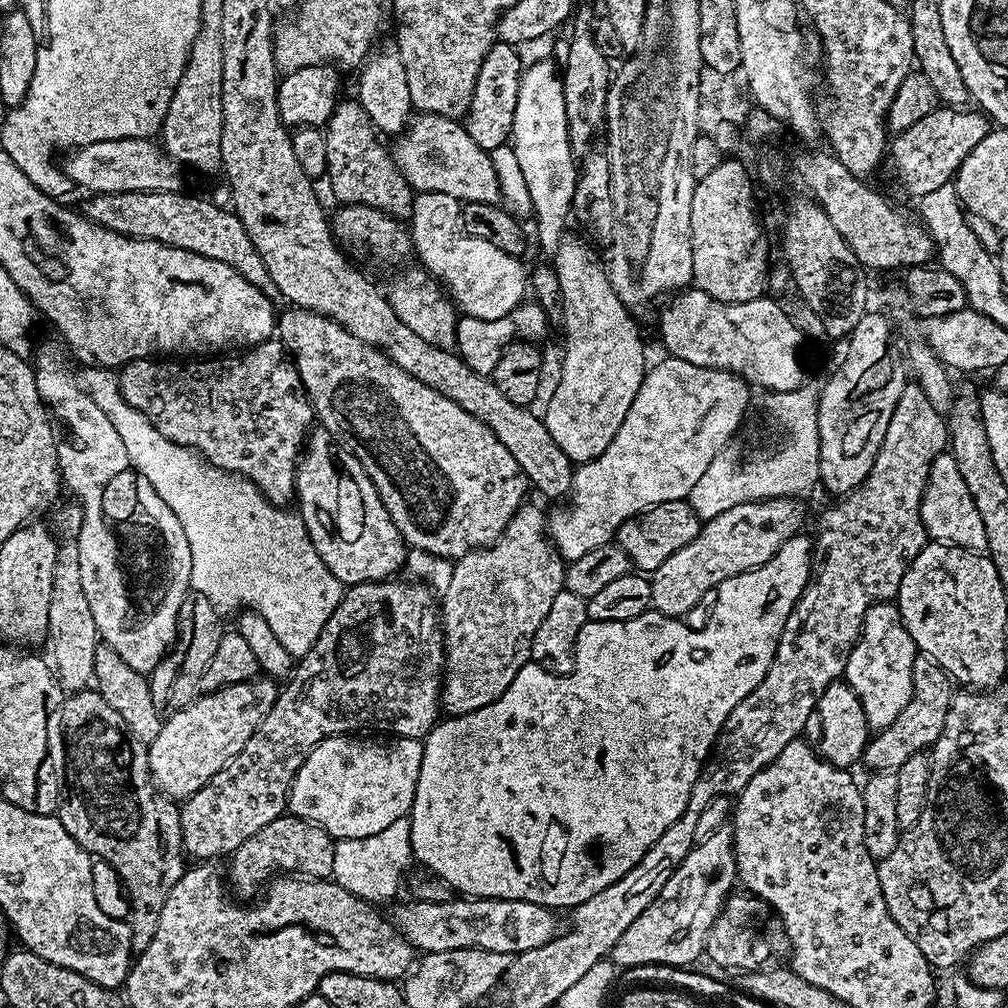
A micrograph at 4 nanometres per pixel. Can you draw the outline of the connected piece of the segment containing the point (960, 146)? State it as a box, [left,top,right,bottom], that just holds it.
[890,106,990,198]

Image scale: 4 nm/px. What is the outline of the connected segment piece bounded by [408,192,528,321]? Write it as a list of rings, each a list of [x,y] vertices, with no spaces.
[[[420,192],[413,197],[412,212],[408,219],[409,236],[412,239],[413,251],[421,267],[433,279],[444,285],[456,306],[469,318],[494,321],[514,311],[523,303],[525,292],[528,292],[528,274],[520,264],[521,259],[506,254],[492,242],[477,236],[462,234],[462,204],[449,194],[442,192]]]

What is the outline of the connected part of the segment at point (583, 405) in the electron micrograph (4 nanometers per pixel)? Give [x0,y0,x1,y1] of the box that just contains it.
[542,238,646,466]

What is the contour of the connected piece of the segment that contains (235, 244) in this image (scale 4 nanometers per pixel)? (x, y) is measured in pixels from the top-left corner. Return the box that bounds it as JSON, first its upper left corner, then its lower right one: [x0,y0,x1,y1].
[82,191,280,298]

